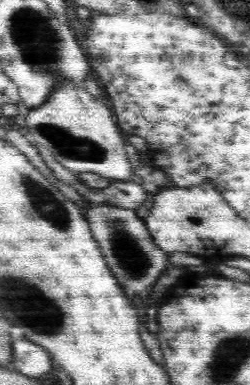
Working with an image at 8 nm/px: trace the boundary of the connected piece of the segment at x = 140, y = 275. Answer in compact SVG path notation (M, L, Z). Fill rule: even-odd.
M86 202L84 215L94 240L100 246L110 270L126 288L126 294L138 296L142 290L150 290L158 278L167 270L170 263L168 253L164 252L150 236L146 223L138 217L134 209L122 208L108 203Z

